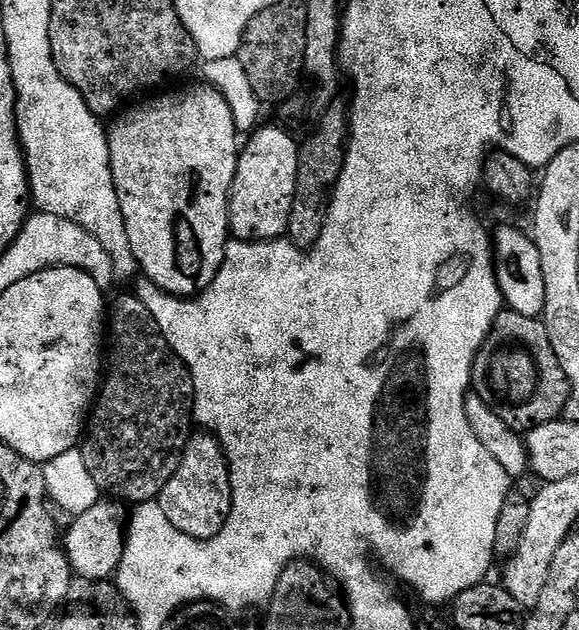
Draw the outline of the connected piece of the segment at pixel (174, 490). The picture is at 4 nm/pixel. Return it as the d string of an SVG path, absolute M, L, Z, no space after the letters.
M191 433L186 449L182 452L182 462L172 480L168 480L168 484L164 484L158 493L156 506L162 509L164 521L172 524L174 530L184 532L184 536L208 540L222 531L232 508L232 484L226 452L214 435Z

